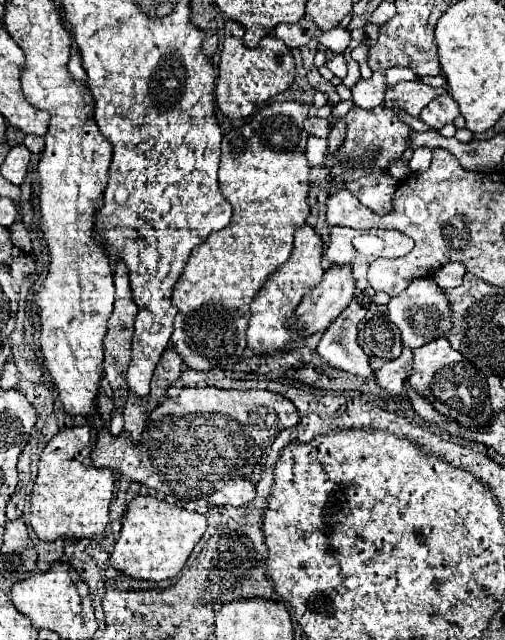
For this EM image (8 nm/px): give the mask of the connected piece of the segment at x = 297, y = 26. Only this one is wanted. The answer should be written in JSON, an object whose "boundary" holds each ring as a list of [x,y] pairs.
{"boundary":[[[308,17],[300,19],[294,25],[278,25],[274,29],[274,37],[282,39],[286,43],[286,47],[290,47],[290,49],[296,49],[296,47],[302,47],[302,45],[310,43],[310,39],[314,35],[316,35],[316,25]]]}

